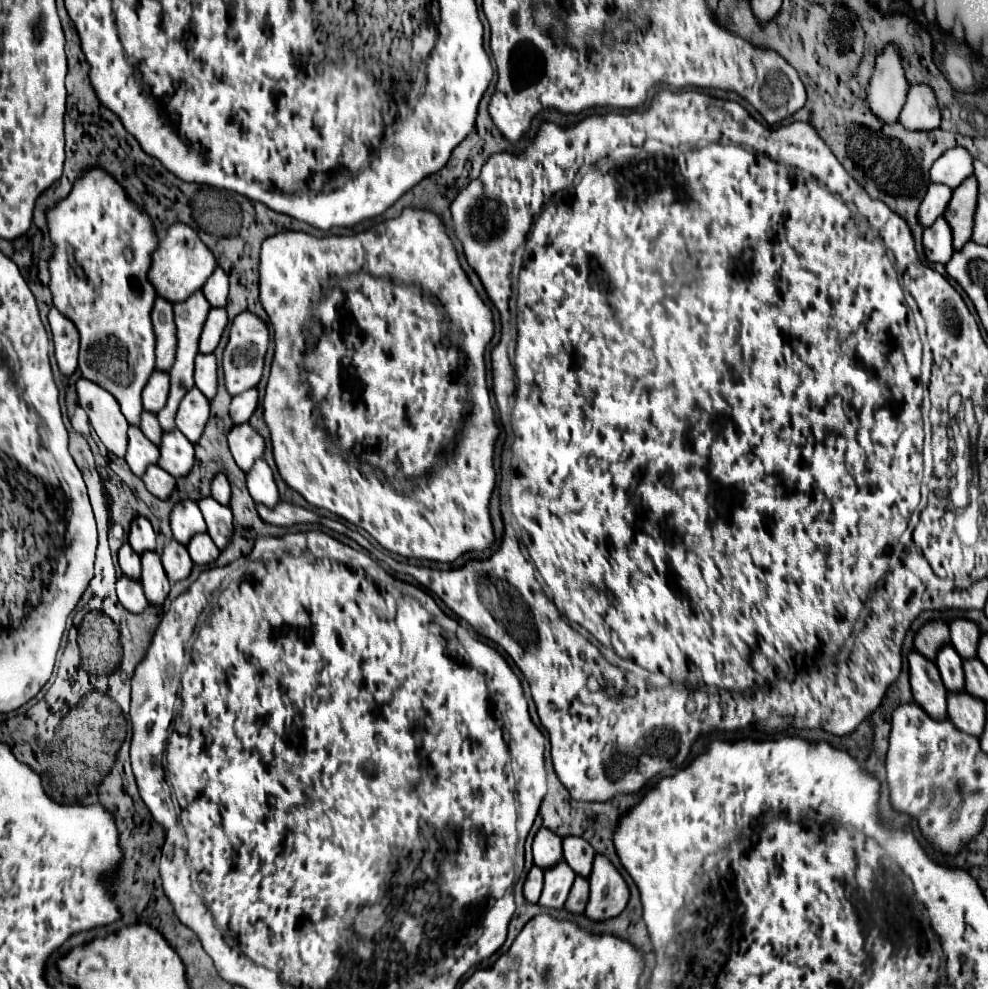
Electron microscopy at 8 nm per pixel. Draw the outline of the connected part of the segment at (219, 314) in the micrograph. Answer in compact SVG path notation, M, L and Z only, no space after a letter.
M210 309L202 335L200 335L200 345L198 345L200 353L212 353L216 349L226 323L228 323L226 309Z

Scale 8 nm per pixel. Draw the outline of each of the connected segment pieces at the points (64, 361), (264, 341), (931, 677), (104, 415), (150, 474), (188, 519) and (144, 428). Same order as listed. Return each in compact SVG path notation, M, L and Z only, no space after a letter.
M56 307L48 313L48 323L52 331L52 341L56 347L56 361L62 375L72 375L78 367L78 329L70 319L56 311Z
M244 311L242 315L238 315L230 327L230 339L224 349L224 357L222 357L224 385L226 385L226 391L230 391L230 397L236 397L242 391L258 385L262 377L262 369L264 369L266 349L268 349L268 329L264 321L252 315L250 311Z
M912 651L908 655L908 673L914 701L932 717L942 721L946 717L946 687L942 685L940 673L932 661Z
M88 379L76 381L76 393L78 405L88 413L100 441L110 453L114 453L116 457L124 457L128 423L118 407L118 401L112 399L108 391L104 391L96 383L90 383Z
M150 465L146 469L142 481L144 481L146 489L152 495L156 495L158 499L168 499L170 493L174 491L174 487L176 487L176 479L170 473L166 473L162 467L158 467L158 465Z
M182 501L172 509L170 527L172 527L174 539L182 545L188 545L188 541L194 535L206 533L204 517L202 517L202 513L194 501Z
M144 411L144 413L142 413L142 421L140 421L140 431L142 431L154 445L160 445L162 429L160 429L160 425L158 425L156 415Z

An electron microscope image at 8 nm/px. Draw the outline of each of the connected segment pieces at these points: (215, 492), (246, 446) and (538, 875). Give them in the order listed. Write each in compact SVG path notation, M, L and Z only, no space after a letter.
M218 473L214 477L214 481L212 481L212 497L218 499L218 503L228 505L228 501L230 501L230 483L228 483L226 475Z
M248 423L230 429L228 447L232 457L236 459L236 465L244 473L254 465L256 459L264 455L264 439Z
M532 867L526 881L524 881L524 899L528 903L536 903L538 897L540 897L540 891L542 891L542 879L544 879L544 871L540 867Z

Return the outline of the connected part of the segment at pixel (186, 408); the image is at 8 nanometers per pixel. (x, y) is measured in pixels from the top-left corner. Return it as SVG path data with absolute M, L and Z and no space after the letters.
M194 387L186 393L186 397L180 403L178 415L176 415L176 429L190 439L190 443L196 443L204 431L204 425L210 417L210 401Z

